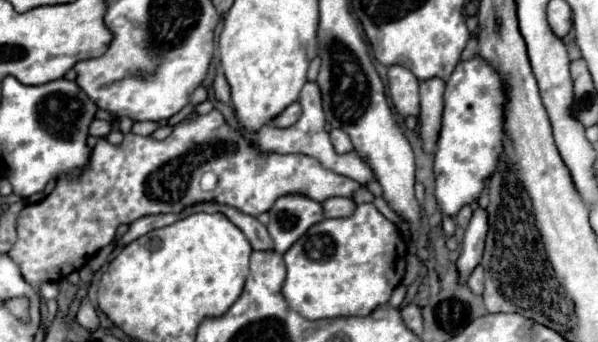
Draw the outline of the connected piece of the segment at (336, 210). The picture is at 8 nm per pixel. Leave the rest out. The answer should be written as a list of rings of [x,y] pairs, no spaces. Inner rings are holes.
[[[330,197],[322,205],[326,217],[350,217],[356,211],[356,203],[348,197]]]

